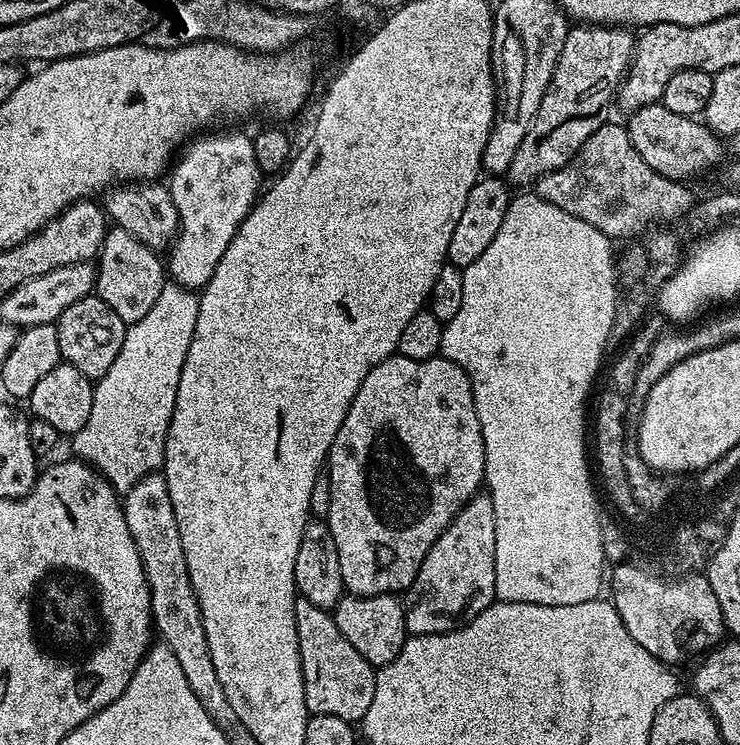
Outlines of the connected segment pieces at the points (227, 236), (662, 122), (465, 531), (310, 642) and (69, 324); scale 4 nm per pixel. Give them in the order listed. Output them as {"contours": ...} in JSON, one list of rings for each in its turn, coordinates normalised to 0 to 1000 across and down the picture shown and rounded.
{"contours":[[[[285,177],[261,187],[242,205],[243,216],[241,209],[230,226],[232,238],[224,242],[243,294],[238,319],[224,338],[224,365],[236,380],[261,389],[274,389],[284,379],[300,341],[305,341],[305,330],[311,330],[322,303],[354,258],[354,232],[349,212],[343,212],[341,183],[330,177]]],[[[895,137],[868,142],[847,160],[849,184],[857,201],[868,207],[868,217],[873,217],[878,228],[907,242],[930,244],[934,236],[965,224],[978,204],[977,196],[973,195],[977,193],[974,184],[969,183],[955,166],[934,156],[911,153],[911,148],[900,148]]],[[[645,663],[638,667],[632,675],[622,681],[622,687],[607,701],[603,711],[586,728],[586,733],[581,733],[581,738],[576,744],[576,749],[570,754],[570,760],[565,765],[565,770],[559,776],[559,781],[549,791],[546,807],[546,828],[549,830],[549,840],[553,850],[558,854],[580,854],[581,851],[592,851],[593,848],[614,848],[618,843],[631,838],[651,819],[657,819],[672,804],[670,799],[670,723],[668,722],[668,674],[658,663]]],[[[401,804],[397,813],[400,839],[403,840],[403,872],[408,889],[411,911],[411,936],[418,957],[424,961],[446,958],[472,969],[491,968],[500,942],[505,942],[505,921],[509,898],[468,856],[451,835],[449,821],[441,816],[424,813],[424,808]]],[[[126,395],[111,400],[111,405],[100,405],[100,411],[92,412],[80,430],[74,434],[78,443],[78,464],[81,481],[85,487],[100,491],[109,502],[126,513],[136,510],[154,491],[154,481],[159,481],[159,470],[165,470],[168,458],[168,442],[170,436],[143,405],[138,405],[134,397]]]]}

